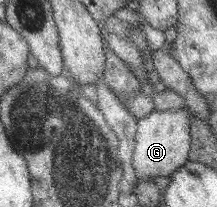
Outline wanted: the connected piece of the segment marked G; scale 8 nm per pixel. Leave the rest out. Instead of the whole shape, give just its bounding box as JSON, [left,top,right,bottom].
[133,110,191,179]

